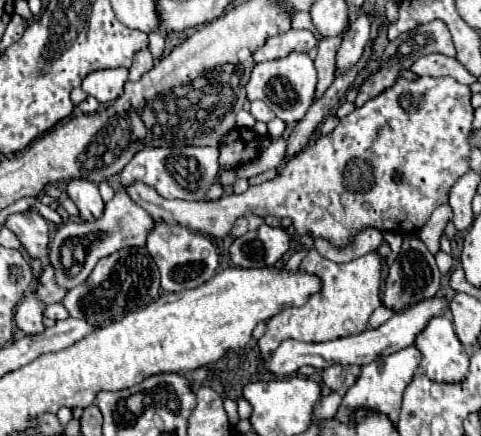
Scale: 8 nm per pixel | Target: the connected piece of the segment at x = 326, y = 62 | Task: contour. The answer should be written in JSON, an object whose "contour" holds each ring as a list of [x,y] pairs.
{"contour":[[[341,35],[337,37],[327,37],[323,41],[319,41],[317,45],[317,55],[315,55],[315,69],[317,69],[317,87],[315,87],[315,101],[323,97],[323,93],[327,91],[327,87],[333,83],[335,79],[335,51],[341,43]]]}

